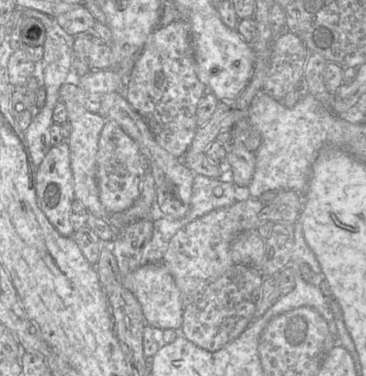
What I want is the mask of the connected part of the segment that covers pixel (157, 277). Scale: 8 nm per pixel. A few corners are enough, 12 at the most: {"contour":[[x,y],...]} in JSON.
{"contour":[[163,262],[123,283],[153,328],[180,329],[183,296]]}

